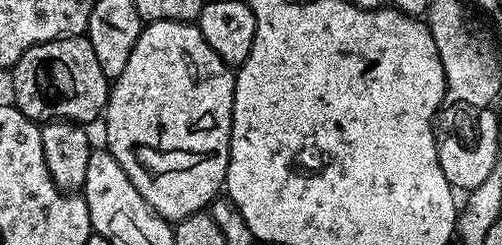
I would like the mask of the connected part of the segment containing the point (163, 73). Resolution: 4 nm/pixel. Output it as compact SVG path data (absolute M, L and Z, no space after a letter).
M152 20L144 23L143 32L137 38L133 46L133 54L129 54L129 62L125 62L125 70L121 70L119 77L110 85L105 109L105 121L107 120L107 144L106 151L121 162L121 170L129 174L129 182L137 186L137 194L149 202L149 206L162 220L178 222L189 218L193 214L204 211L211 201L216 199L224 191L227 179L227 167L229 166L229 154L231 153L231 115L233 114L233 94L235 93L235 72L232 65L227 64L205 42L198 23L186 20Z

